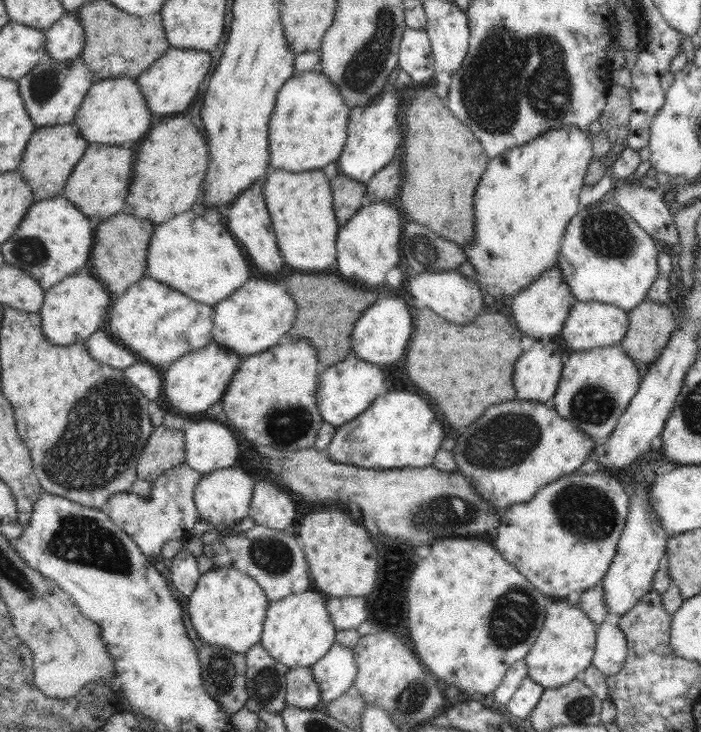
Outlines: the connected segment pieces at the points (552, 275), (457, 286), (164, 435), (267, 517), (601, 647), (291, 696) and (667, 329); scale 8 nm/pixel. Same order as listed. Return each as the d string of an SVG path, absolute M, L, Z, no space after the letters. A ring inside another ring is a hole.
M557 265L544 272L536 282L514 295L509 309L516 320L516 326L525 336L530 336L536 341L552 339L562 330L566 317L576 302L576 297L570 292L567 282Z
M457 270L417 273L416 276L407 276L405 285L408 286L406 290L410 294L408 304L416 308L430 308L442 318L456 324L470 322L479 315L480 309L484 306L481 287L474 279L462 275Z
M157 426L151 432L143 454L136 465L137 478L154 482L163 472L185 462L186 443L180 430Z
M262 480L253 488L249 515L256 525L285 531L292 529L296 506L292 494L276 482Z
M608 622L596 625L594 665L607 677L616 674L626 663L627 640L619 626Z
M299 667L286 673L285 704L302 709L321 708L321 692L312 668Z
M644 300L628 312L629 327L621 348L635 362L652 364L676 331L678 321L668 302Z

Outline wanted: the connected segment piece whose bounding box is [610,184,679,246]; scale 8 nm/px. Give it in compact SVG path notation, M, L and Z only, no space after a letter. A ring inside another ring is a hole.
M630 184L613 190L610 199L628 212L636 221L636 224L641 226L652 238L672 246L672 244L679 241L679 235L674 219L672 219L672 213L670 213L669 206L666 204L663 195L664 191L662 189L650 190L650 188Z

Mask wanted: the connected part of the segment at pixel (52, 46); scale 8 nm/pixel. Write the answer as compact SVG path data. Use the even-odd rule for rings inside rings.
M66 10L60 20L57 20L47 31L46 52L53 60L74 60L81 56L86 40L84 27L74 10Z

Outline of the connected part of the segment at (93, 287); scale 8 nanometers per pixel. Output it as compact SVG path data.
M87 267L67 276L44 293L39 310L41 329L52 344L68 346L85 340L105 328L114 295L91 273Z

